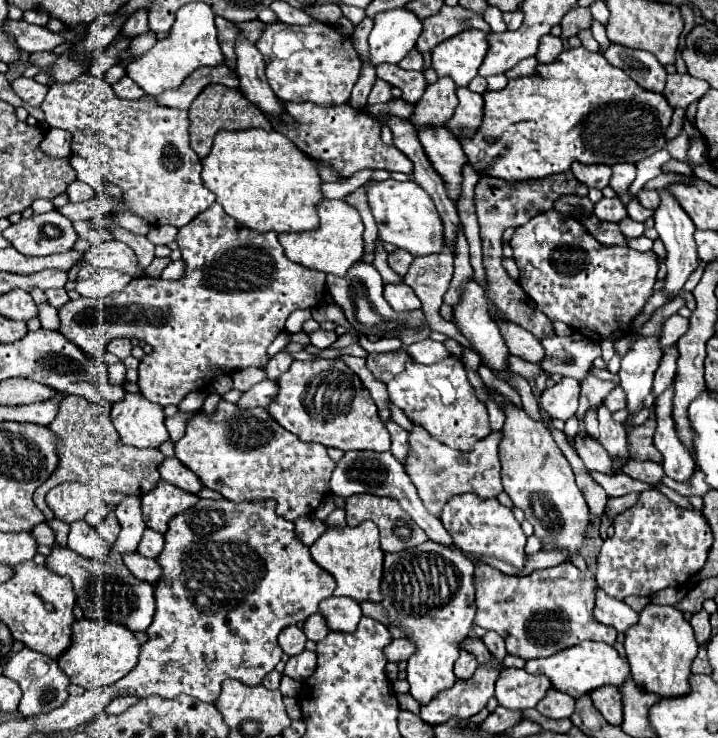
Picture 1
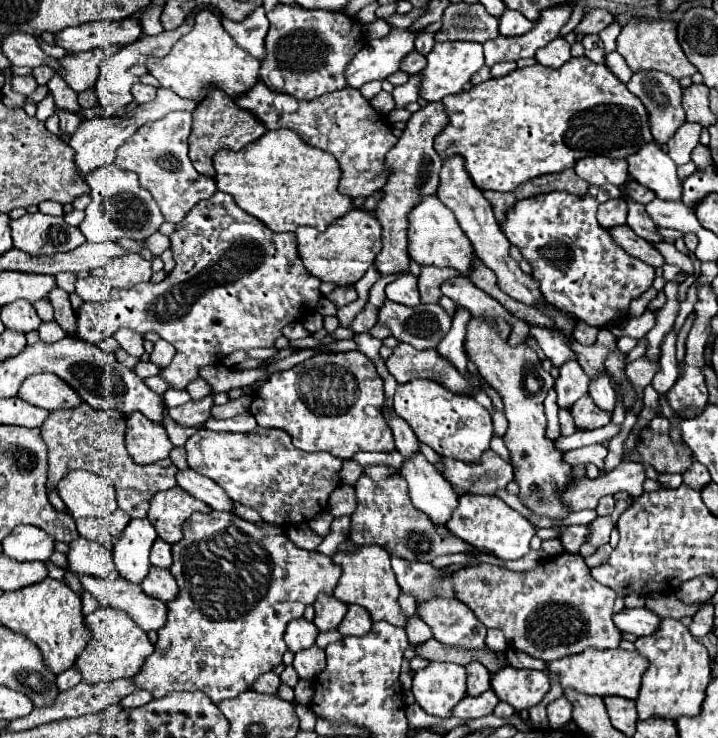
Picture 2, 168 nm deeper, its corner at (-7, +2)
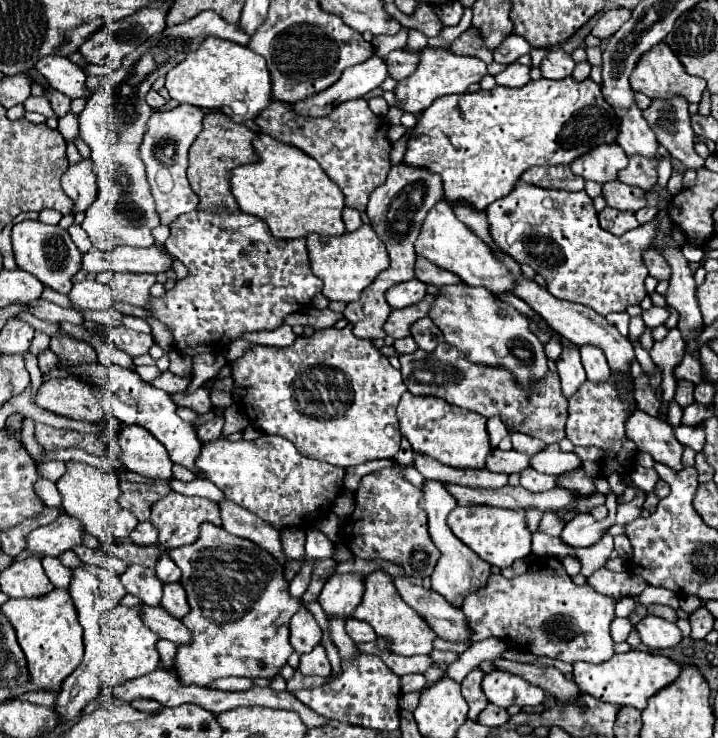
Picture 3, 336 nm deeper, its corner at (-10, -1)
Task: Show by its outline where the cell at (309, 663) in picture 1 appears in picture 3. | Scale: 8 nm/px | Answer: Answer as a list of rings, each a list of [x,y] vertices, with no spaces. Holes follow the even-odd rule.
[[[318,644],[310,654],[302,654],[298,670],[306,676],[310,676],[310,674],[330,676],[330,664],[328,664],[328,656],[326,656],[324,646]]]

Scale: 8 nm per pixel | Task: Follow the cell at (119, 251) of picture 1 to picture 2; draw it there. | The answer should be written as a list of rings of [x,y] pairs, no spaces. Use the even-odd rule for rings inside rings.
[[[125,253],[123,257],[117,257],[107,265],[107,275],[113,279],[113,287],[133,287],[141,281],[149,281],[153,271],[151,263],[143,259],[139,253]]]

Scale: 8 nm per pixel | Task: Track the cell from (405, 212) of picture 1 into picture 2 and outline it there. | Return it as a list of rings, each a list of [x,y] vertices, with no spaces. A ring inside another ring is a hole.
[[[437,195],[433,197],[423,197],[419,205],[411,209],[407,215],[409,227],[407,227],[407,237],[409,237],[409,255],[413,261],[419,265],[437,265],[437,267],[455,267],[463,275],[471,271],[473,265],[473,247],[471,241],[461,233],[459,223],[455,221],[455,215],[451,209],[447,209]]]

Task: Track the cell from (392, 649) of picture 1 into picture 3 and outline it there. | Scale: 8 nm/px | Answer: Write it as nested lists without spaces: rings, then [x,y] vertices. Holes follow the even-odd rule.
[[[496,658],[494,660],[498,670],[506,670],[506,672],[512,672],[512,674],[518,674],[522,676],[524,680],[544,688],[544,692],[552,694],[556,700],[570,700],[574,702],[580,694],[578,686],[564,678],[562,672],[554,666],[548,666],[548,664],[540,664],[540,662],[534,662],[534,664],[518,664],[518,662],[510,662],[510,660],[502,660],[502,658]]]

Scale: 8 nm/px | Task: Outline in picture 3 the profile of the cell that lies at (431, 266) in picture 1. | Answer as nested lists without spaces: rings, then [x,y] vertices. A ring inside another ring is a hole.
[[[426,296],[424,300],[420,300],[418,304],[410,306],[410,308],[392,310],[388,322],[384,324],[386,334],[392,336],[392,338],[406,338],[406,336],[410,336],[410,324],[414,324],[416,320],[420,320],[420,318],[424,318],[428,314],[432,300],[434,300],[434,296]]]

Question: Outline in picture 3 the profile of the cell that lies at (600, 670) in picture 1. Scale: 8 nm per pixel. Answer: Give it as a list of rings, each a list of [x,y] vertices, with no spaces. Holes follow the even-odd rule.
[[[630,650],[626,654],[614,654],[602,664],[576,662],[574,664],[574,682],[582,692],[598,696],[598,700],[612,702],[618,706],[634,706],[644,710],[648,698],[672,684],[680,676],[680,666],[662,654],[650,654],[642,650]]]

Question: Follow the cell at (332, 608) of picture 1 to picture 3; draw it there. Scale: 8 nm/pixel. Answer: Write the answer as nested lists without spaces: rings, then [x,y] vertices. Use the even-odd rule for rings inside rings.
[[[348,618],[348,620],[346,620],[346,632],[348,632],[348,636],[350,636],[356,644],[374,642],[374,640],[376,640],[374,630],[372,630],[366,622],[360,622],[360,620],[354,620],[354,618]]]

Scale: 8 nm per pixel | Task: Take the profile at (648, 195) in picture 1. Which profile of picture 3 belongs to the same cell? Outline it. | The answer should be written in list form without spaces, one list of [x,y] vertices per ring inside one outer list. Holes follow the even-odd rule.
[[[612,180],[610,184],[602,186],[602,196],[606,200],[606,206],[616,208],[616,210],[630,210],[638,212],[640,208],[646,206],[644,192],[640,188],[622,184],[618,180]]]

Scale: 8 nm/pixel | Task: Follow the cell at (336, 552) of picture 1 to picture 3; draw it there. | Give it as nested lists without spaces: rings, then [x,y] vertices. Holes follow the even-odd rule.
[[[372,572],[366,578],[366,588],[364,588],[364,598],[360,602],[360,606],[352,612],[352,618],[356,620],[364,620],[368,622],[374,632],[388,640],[388,650],[400,656],[414,656],[414,654],[430,654],[432,652],[432,642],[436,640],[434,630],[426,624],[426,620],[422,620],[422,616],[418,616],[418,612],[414,612],[396,592],[392,578],[384,572]]]

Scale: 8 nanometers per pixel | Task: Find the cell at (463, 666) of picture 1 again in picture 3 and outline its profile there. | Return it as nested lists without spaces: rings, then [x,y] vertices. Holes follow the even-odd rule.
[[[474,668],[464,680],[462,680],[462,696],[464,696],[464,700],[468,702],[468,706],[470,706],[470,712],[468,712],[468,718],[472,720],[472,722],[476,722],[478,720],[478,714],[488,706],[488,700],[486,700],[486,696],[484,696],[484,692],[482,692],[482,676],[484,676],[484,672],[482,670],[478,670],[478,668]]]

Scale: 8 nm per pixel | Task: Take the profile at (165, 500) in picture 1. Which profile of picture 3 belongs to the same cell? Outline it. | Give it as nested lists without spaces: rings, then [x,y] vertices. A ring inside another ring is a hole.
[[[170,492],[166,498],[158,500],[152,506],[152,516],[150,522],[158,528],[158,542],[162,548],[172,550],[184,544],[196,542],[200,534],[200,524],[202,522],[212,522],[214,526],[220,526],[220,506],[208,498],[194,498],[194,496],[184,496],[178,492]]]

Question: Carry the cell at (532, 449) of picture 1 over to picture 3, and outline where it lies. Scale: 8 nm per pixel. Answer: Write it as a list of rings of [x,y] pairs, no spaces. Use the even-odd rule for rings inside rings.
[[[448,284],[446,288],[440,288],[428,312],[428,318],[434,324],[438,324],[438,328],[444,334],[444,340],[456,346],[458,350],[466,352],[472,362],[488,364],[488,366],[506,366],[520,384],[528,384],[530,380],[540,380],[548,370],[544,346],[530,330],[530,322],[526,314],[498,300],[482,286]],[[516,348],[526,350],[528,358],[526,360],[518,358]]]

